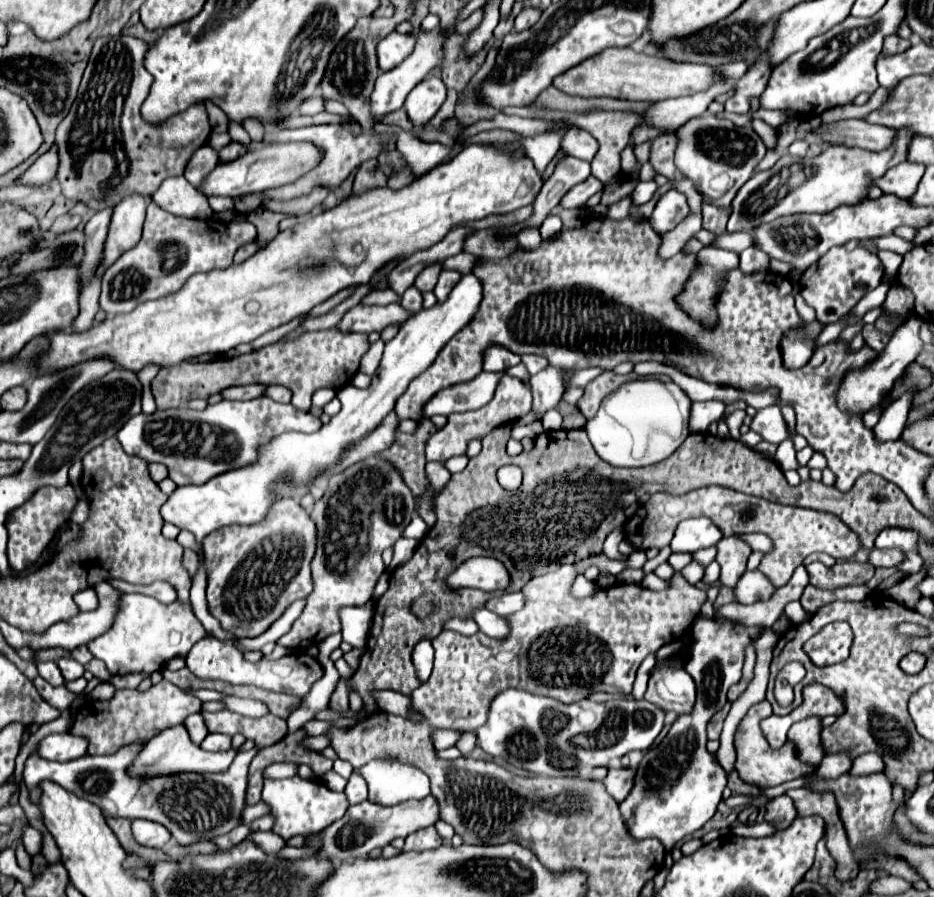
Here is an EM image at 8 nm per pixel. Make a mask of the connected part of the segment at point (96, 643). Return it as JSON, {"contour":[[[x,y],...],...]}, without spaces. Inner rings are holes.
{"contour":[[[124,595],[114,625],[100,637],[88,643],[90,653],[104,661],[110,675],[128,673],[154,673],[162,671],[166,661],[172,657],[186,657],[194,643],[206,637],[200,621],[192,613],[192,605],[174,601],[164,605],[146,595]]]}

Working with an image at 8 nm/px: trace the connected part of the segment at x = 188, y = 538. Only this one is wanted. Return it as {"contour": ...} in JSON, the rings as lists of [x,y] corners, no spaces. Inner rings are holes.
{"contour":[[[180,531],[180,535],[176,537],[176,541],[178,541],[182,547],[188,547],[188,549],[192,549],[192,551],[196,551],[196,553],[200,553],[200,551],[202,551],[202,547],[200,547],[200,545],[196,545],[194,535],[190,535],[188,531]]]}

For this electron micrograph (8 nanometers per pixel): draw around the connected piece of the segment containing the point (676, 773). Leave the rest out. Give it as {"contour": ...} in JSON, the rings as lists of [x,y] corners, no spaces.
{"contour":[[[696,617],[694,625],[692,625],[692,635],[694,635],[696,643],[692,647],[692,657],[690,657],[686,667],[688,667],[688,675],[696,681],[696,709],[692,709],[692,713],[688,713],[684,717],[678,717],[676,723],[672,725],[672,729],[668,731],[668,735],[664,737],[664,741],[658,747],[652,747],[644,753],[644,759],[640,761],[638,771],[636,771],[634,789],[620,803],[620,813],[626,821],[632,837],[636,837],[636,839],[656,837],[664,843],[664,847],[668,851],[680,839],[684,839],[686,835],[692,835],[706,821],[710,821],[712,815],[716,813],[718,803],[722,801],[722,791],[726,787],[726,771],[720,767],[716,757],[712,757],[706,749],[706,741],[708,741],[706,739],[706,725],[712,719],[712,715],[724,707],[726,691],[730,689],[730,685],[740,681],[742,663],[744,663],[744,649],[746,649],[746,645],[754,645],[756,637],[760,635],[760,629],[758,627],[742,627],[738,623],[720,625],[714,619]]]}

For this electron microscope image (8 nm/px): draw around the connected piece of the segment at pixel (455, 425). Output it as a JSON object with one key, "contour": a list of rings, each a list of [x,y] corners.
{"contour":[[[502,375],[498,381],[498,387],[496,387],[496,395],[488,405],[484,405],[482,409],[476,409],[476,411],[468,411],[468,413],[452,413],[448,417],[448,423],[442,429],[438,429],[434,435],[430,435],[430,439],[426,443],[426,459],[444,463],[446,459],[450,459],[454,455],[464,455],[468,449],[468,443],[472,439],[480,439],[480,437],[488,435],[492,429],[524,417],[526,405],[530,405],[530,387],[522,381],[518,381],[516,377]]]}

